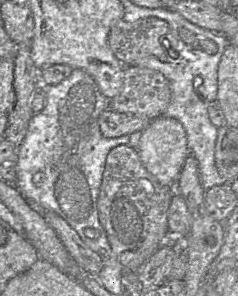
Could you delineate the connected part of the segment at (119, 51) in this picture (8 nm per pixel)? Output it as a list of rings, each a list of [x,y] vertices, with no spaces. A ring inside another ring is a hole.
[[[156,17],[135,22],[120,19],[110,28],[108,44],[116,58],[125,66],[135,66],[137,59],[149,56],[156,56],[162,62],[171,62],[173,59],[165,54],[164,48],[170,48],[165,39],[168,32],[168,23]]]

